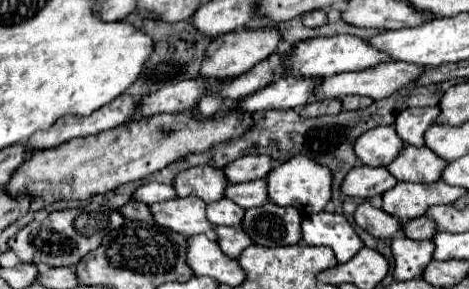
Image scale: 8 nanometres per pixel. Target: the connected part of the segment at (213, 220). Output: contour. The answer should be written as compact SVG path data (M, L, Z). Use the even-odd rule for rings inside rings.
M222 198L218 202L212 202L206 206L206 218L210 224L216 226L238 226L244 216L244 210L240 206L234 206L234 202Z

